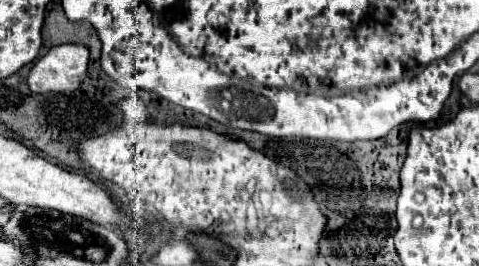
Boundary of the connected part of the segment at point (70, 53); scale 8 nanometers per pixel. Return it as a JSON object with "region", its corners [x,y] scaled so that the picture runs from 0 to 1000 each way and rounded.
{"region":[[[177,169],[106,177],[61,267],[56,320],[69,350],[157,342],[182,282],[186,184]]]}

